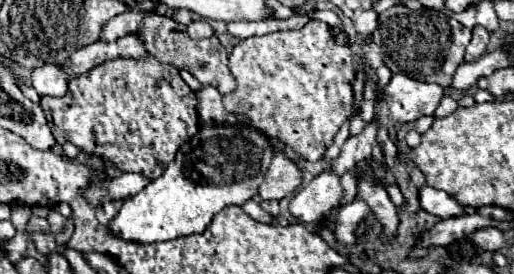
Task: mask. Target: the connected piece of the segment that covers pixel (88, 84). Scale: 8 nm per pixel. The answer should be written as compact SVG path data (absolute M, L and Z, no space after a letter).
M153 56L143 60L115 58L105 64L95 66L89 76L81 74L69 80L69 90L61 98L41 98L39 100L53 138L57 144L73 142L87 154L97 154L111 160L123 172L141 172L149 180L159 178L167 166L175 160L175 152L199 132L197 102L193 90L181 80L179 70L169 64L161 64Z

